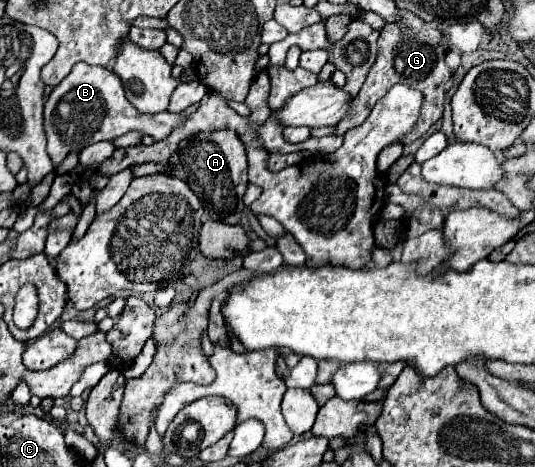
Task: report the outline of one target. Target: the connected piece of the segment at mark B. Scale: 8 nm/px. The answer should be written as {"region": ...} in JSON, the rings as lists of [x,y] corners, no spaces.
{"region":[[[77,63],[71,73],[51,91],[45,101],[45,133],[47,133],[47,153],[57,169],[69,153],[79,153],[83,147],[97,141],[113,141],[129,131],[139,131],[153,137],[155,141],[165,139],[173,127],[183,123],[185,117],[179,113],[157,113],[139,115],[123,93],[121,79],[99,65]]]}

